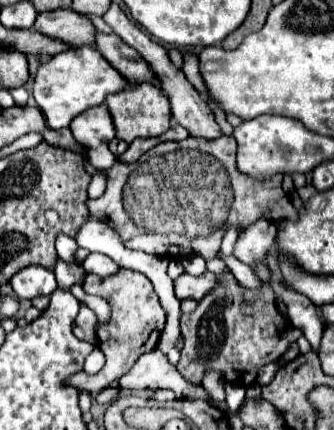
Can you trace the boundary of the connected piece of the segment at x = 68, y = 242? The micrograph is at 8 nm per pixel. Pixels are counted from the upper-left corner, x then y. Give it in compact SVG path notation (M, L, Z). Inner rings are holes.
M59 233L57 239L55 239L55 247L57 247L57 255L59 257L63 257L69 263L73 263L73 255L77 251L77 243L75 243L73 237L69 237L65 233Z

